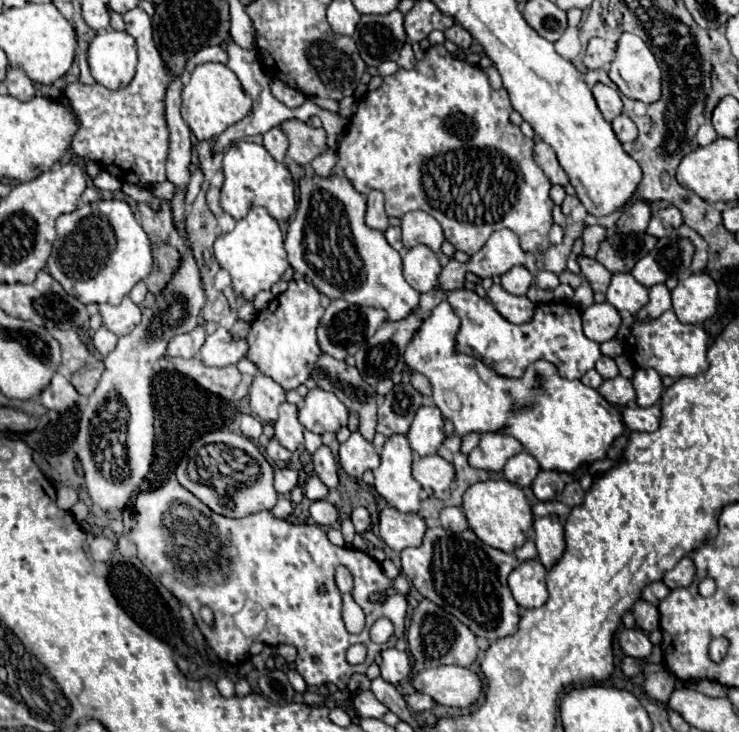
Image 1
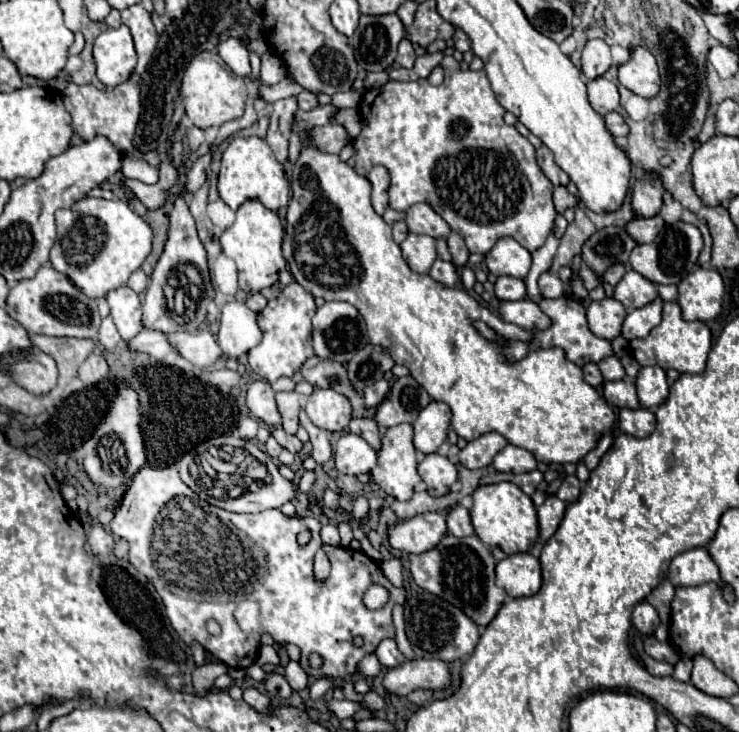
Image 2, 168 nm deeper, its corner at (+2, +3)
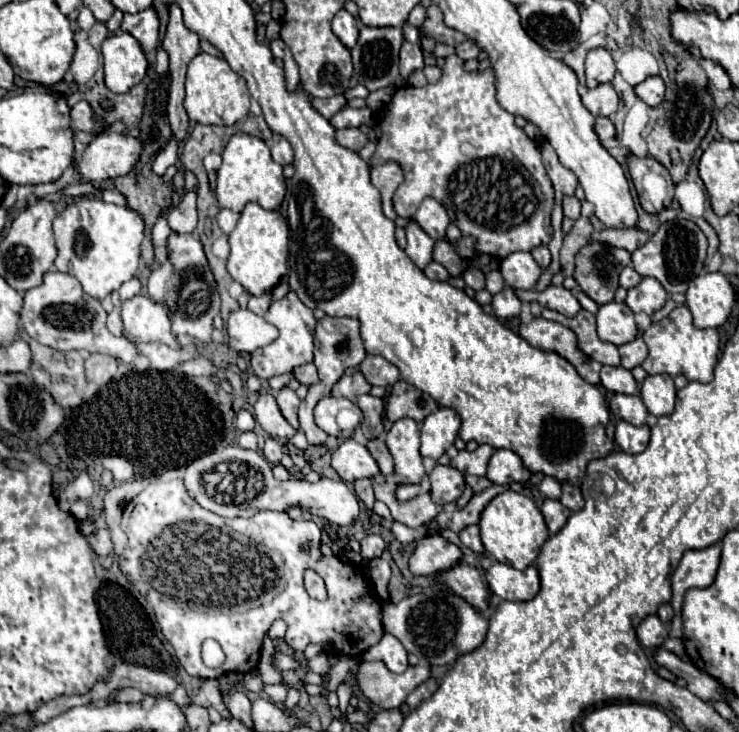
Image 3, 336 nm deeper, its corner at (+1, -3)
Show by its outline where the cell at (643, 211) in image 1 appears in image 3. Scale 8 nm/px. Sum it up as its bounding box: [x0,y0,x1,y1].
[627,156,673,214]

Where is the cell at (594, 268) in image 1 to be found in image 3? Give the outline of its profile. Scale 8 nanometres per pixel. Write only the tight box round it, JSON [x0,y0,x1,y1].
[619,266,641,288]

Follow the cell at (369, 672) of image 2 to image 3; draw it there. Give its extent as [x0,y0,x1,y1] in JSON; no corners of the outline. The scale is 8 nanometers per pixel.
[336,682,353,714]

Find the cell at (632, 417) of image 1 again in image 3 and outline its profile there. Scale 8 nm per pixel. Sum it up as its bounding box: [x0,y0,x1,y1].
[615,422,651,454]

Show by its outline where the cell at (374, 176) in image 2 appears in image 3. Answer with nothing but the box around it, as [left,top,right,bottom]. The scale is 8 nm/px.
[371,162,403,220]

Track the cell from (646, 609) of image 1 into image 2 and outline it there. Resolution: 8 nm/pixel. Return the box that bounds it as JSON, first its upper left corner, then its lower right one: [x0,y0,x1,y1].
[632,602,660,636]

